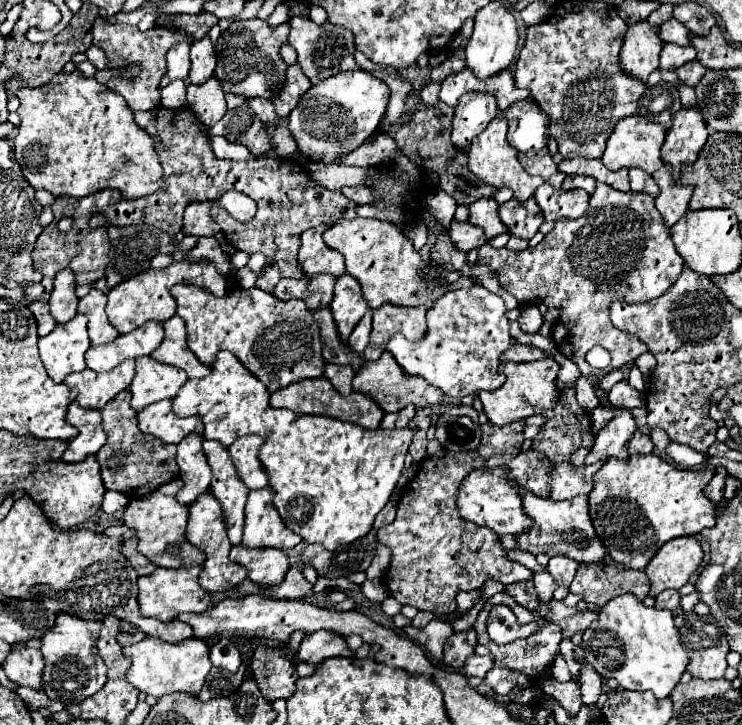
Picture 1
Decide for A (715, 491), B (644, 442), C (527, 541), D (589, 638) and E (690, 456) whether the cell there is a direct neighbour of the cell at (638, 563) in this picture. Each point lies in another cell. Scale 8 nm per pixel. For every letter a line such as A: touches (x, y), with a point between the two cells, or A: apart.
A: touches (706, 486)
B: touches (641, 453)
C: touches (594, 526)
D: apart
E: touches (673, 462)

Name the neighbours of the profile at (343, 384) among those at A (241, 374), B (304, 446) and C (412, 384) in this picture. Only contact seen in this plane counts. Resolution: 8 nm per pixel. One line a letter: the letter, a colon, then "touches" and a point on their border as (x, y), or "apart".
A: apart
B: apart
C: touches (353, 377)

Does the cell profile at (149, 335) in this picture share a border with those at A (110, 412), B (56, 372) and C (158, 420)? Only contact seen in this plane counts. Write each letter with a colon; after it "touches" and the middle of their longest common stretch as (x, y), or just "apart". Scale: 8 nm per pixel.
A: apart
B: touches (84, 355)
C: apart

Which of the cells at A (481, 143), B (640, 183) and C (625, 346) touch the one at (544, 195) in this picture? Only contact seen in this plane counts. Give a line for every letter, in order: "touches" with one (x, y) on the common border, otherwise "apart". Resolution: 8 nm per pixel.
A: touches (536, 189)
B: apart
C: touches (577, 217)

